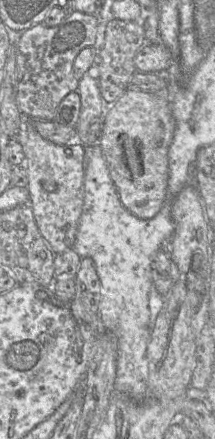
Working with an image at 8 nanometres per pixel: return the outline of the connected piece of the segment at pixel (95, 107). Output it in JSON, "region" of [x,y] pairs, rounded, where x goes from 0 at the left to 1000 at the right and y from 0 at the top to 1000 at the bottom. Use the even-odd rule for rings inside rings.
{"region":[[[405,164],[367,182],[358,210],[377,226],[377,251],[349,294],[358,298],[358,319],[381,326],[381,317],[400,312],[423,278],[442,269],[479,269],[502,241],[474,226],[456,185],[405,171]]]}

